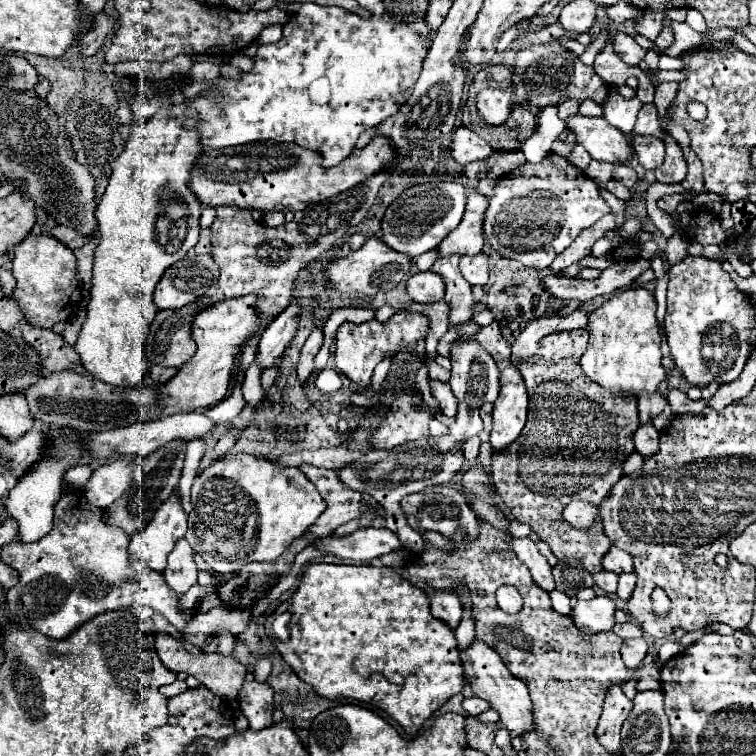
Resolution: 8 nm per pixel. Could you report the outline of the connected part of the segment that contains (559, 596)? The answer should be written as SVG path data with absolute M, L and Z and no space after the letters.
M552 590L550 592L552 598L552 608L560 614L569 615L571 612L570 597L560 592L559 590Z

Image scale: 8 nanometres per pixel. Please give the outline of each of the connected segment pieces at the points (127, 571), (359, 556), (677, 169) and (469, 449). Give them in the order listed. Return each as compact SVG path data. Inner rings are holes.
M82 498L76 506L68 506L66 510L58 512L54 518L54 528L36 542L20 542L14 540L2 548L2 558L6 564L14 566L20 572L20 580L14 588L6 592L8 602L8 616L18 624L30 624L32 628L40 630L46 636L56 640L66 638L74 628L84 624L86 620L102 614L106 610L120 610L130 606L150 606L162 616L166 616L176 630L184 630L188 622L194 618L194 608L182 608L182 596L176 594L164 580L162 572L148 568L144 562L132 562L130 552L130 536L116 526L104 522L104 512L96 506L90 506L86 498Z
M370 526L370 528L360 528L344 538L324 540L324 550L340 558L350 558L370 564L374 558L380 558L388 552L402 552L406 548L392 530Z
M670 134L666 136L664 144L666 144L666 158L664 158L662 166L658 166L658 170L656 170L656 180L662 180L666 184L680 184L688 172L684 154Z
M478 436L470 438L468 444L464 444L464 456L466 456L466 462L468 462L468 464L470 464L470 462L476 462L476 458L478 458L478 454L480 454L480 444L482 444L482 440L480 440Z

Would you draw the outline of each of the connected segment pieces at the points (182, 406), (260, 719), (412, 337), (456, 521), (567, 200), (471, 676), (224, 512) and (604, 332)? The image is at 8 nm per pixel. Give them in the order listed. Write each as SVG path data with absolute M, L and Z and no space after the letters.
M246 294L240 298L222 300L204 312L200 312L194 320L194 342L198 346L196 354L190 362L180 366L178 374L160 386L160 392L166 396L162 400L164 414L178 414L178 412L192 412L194 408L206 408L222 402L228 394L230 376L234 372L236 360L242 354L242 346L260 332L264 316L258 314L256 294Z
M258 680L244 684L242 692L238 694L238 702L252 730L260 730L272 724L274 690L268 684L262 684Z
M398 312L386 322L378 322L378 320L370 320L370 322L362 322L362 324L344 322L344 324L340 324L336 342L334 342L336 368L342 374L346 374L354 384L358 384L360 388L366 390L376 364L380 364L384 358L398 356L404 348L414 346L420 338L424 338L428 334L428 324L430 324L428 316L412 314L412 312Z
M440 486L442 490L436 490L436 492L418 492L418 494L410 494L406 496L400 506L402 506L402 512L404 516L414 516L418 520L418 526L420 530L434 530L434 532L440 532L444 536L452 536L458 528L464 528L466 530L466 540L468 542L474 542L478 536L480 536L480 526L478 526L478 520L472 512L472 508L468 506L466 498L462 492L458 492L456 488L452 486Z
M548 154L540 164L524 164L518 176L502 176L490 196L484 234L504 258L518 260L528 268L544 270L554 256L568 248L576 236L610 212L598 184L568 160Z
M474 638L468 648L460 650L460 660L464 664L466 682L472 684L476 696L488 700L490 706L500 714L500 722L510 732L510 736L520 736L522 732L530 730L532 706L528 706L528 704L532 704L532 702L528 696L528 688L526 688L526 684L522 684L522 680L516 680L514 676L510 676L510 670L504 666L498 652L492 646L488 646L486 642L482 642L480 638Z
M224 456L220 460L214 460L212 466L196 476L192 484L192 504L194 512L188 514L188 532L184 538L190 542L192 550L200 554L210 564L210 568L222 576L238 572L248 562L276 560L326 510L326 502L322 500L320 492L300 468L286 468L278 462L256 456Z
M626 288L590 312L588 348L580 358L584 374L612 394L638 396L642 392L656 392L666 378L662 368L660 334L656 322L656 300L646 288Z

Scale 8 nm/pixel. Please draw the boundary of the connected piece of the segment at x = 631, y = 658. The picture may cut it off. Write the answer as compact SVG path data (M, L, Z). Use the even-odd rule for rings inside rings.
M630 638L630 640L624 640L622 660L628 668L638 668L640 662L644 660L646 652L648 652L648 646L646 646L644 638Z

